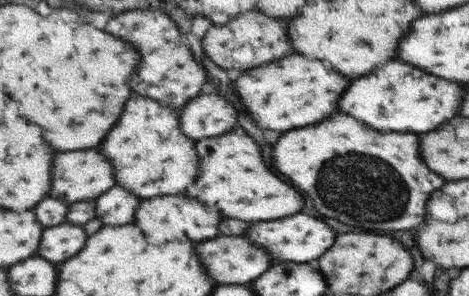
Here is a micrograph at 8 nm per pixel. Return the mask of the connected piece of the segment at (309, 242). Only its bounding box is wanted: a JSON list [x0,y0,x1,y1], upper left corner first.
[247,211,337,264]

